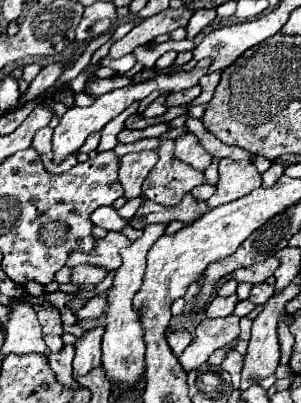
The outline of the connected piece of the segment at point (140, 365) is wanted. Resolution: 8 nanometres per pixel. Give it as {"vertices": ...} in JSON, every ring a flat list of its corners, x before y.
{"vertices":[[168,224,146,226,144,234,136,242,132,242,132,246,128,246,126,252,122,252,124,262,116,270,112,288,106,292,108,308,106,308,106,332,102,338,102,366,110,380,134,384,144,372,144,350,146,350,144,328,140,322,140,314,132,308,132,298,142,286,142,276,144,276,144,268,146,268,146,252,166,232,166,226]]}

